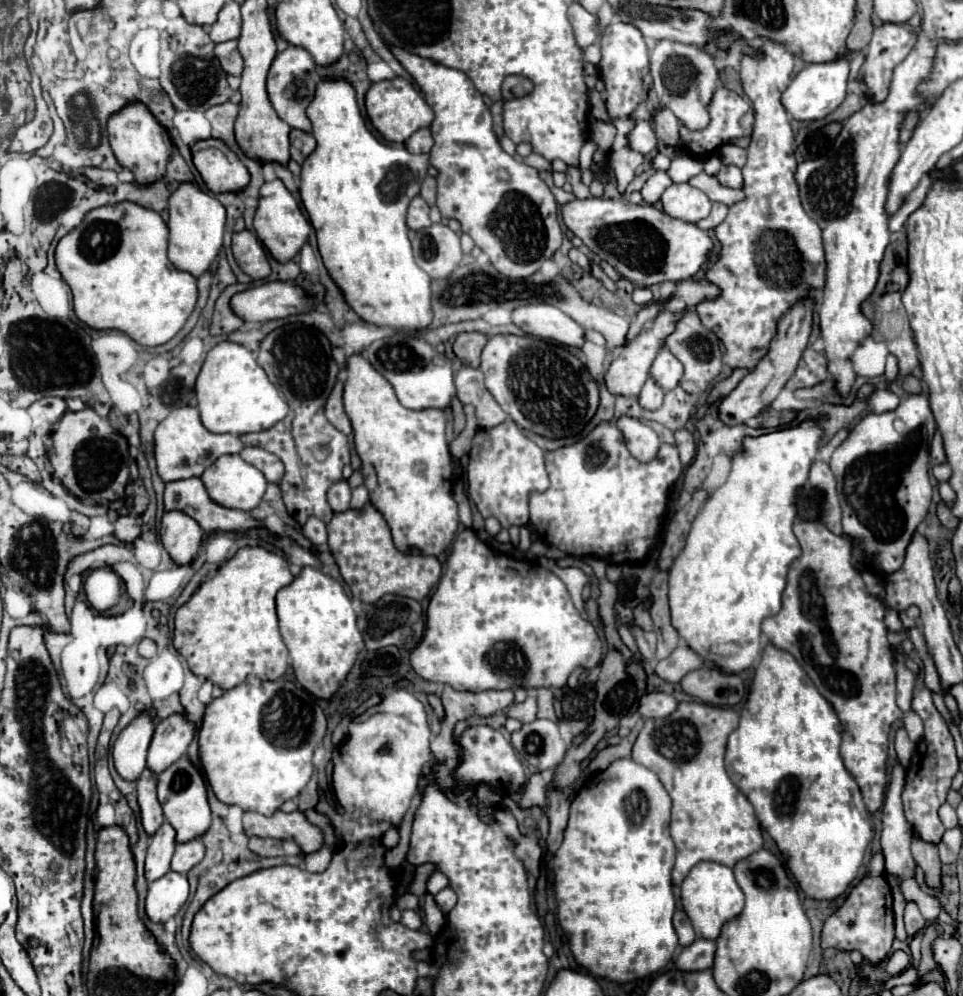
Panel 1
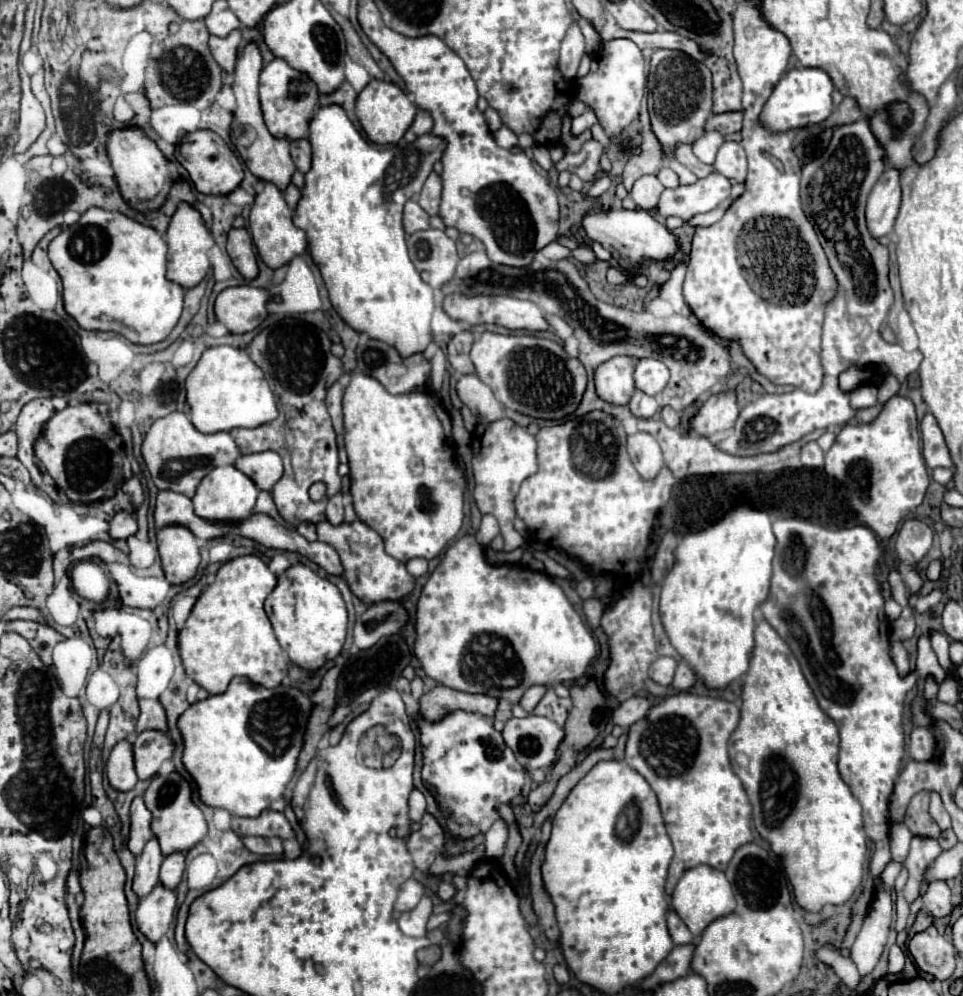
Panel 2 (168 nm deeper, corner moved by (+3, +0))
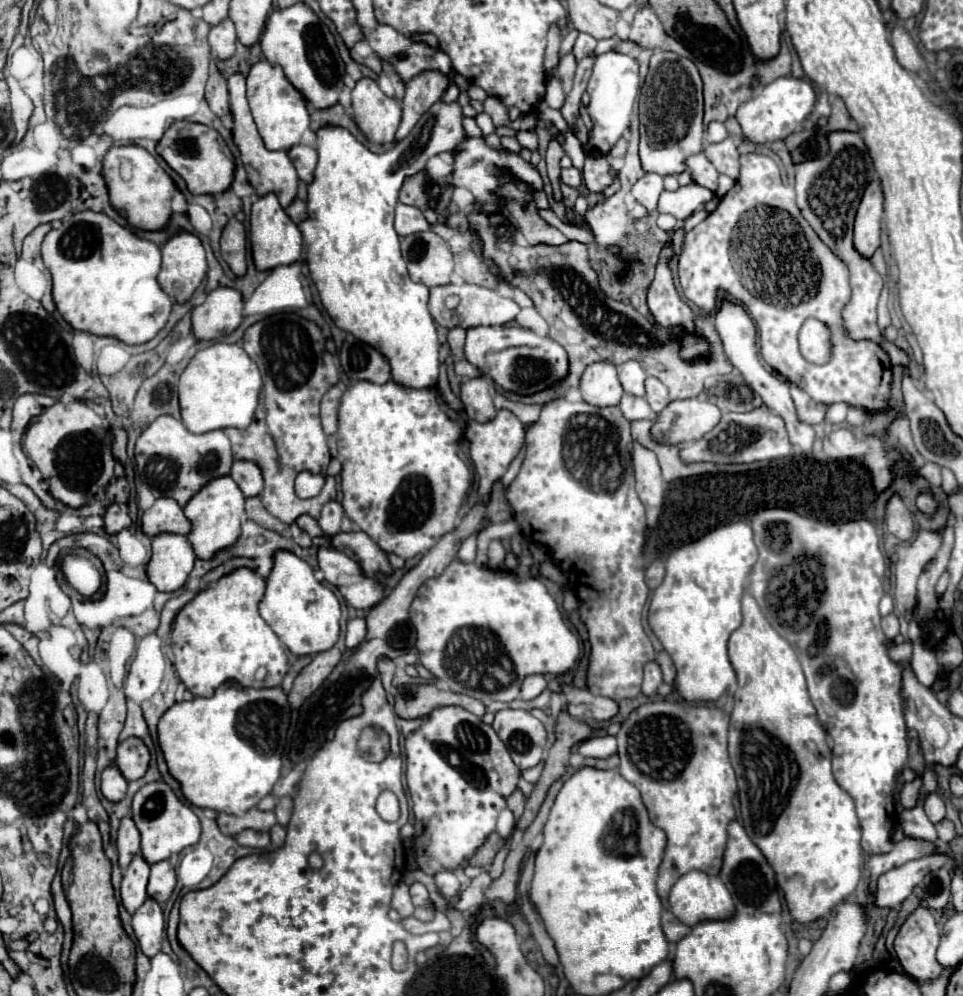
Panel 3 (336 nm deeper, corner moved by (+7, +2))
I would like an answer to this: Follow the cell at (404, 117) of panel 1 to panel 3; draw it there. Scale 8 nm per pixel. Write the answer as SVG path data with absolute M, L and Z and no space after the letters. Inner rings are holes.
M360 79L352 89L352 109L358 129L372 143L394 143L394 133L400 125L400 105L386 97L376 81Z

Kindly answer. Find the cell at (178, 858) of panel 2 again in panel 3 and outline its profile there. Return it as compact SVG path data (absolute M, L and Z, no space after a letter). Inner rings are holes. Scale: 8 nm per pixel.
M160 861L150 867L148 879L148 895L158 903L166 903L176 887L176 871L172 869L170 861Z

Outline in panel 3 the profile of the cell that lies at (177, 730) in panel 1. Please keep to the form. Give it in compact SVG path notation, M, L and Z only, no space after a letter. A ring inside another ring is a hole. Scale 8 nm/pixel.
M128 737L118 745L118 755L116 755L116 767L120 773L126 777L126 781L140 779L146 769L148 769L150 753L142 739L138 737Z

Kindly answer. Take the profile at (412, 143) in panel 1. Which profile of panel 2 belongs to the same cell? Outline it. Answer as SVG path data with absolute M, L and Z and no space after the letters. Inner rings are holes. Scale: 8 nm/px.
M418 111L418 115L416 115L412 127L406 131L404 139L406 139L406 143L412 143L414 139L418 139L420 135L426 135L430 131L432 131L432 119L430 119L430 115L426 115L426 111Z

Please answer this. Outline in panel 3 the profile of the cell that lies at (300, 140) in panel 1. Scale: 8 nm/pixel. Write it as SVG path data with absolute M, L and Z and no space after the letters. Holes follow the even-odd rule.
M296 145L288 151L288 157L292 159L296 171L298 171L298 177L308 185L312 183L314 179L314 169L316 169L316 149L312 147L306 147L306 145Z

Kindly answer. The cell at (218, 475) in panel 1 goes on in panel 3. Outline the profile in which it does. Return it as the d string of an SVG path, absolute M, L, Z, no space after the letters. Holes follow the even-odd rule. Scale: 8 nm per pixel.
M230 475L218 477L210 481L210 485L202 487L184 507L184 515L188 517L192 529L188 533L188 541L198 559L212 559L218 551L232 547L240 537L240 525L244 517L244 495L234 483Z

